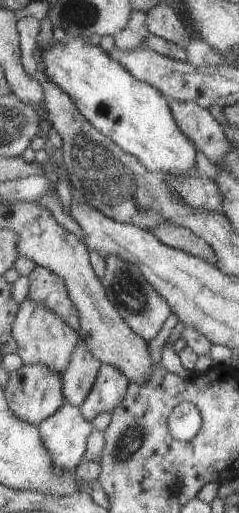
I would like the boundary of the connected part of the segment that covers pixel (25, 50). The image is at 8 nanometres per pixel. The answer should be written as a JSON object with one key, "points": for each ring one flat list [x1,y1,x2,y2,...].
{"points":[[23,16,16,22,16,29,20,39,20,61,22,67,31,76,37,71,35,54,37,48,37,39,41,29,41,21,35,16]]}

